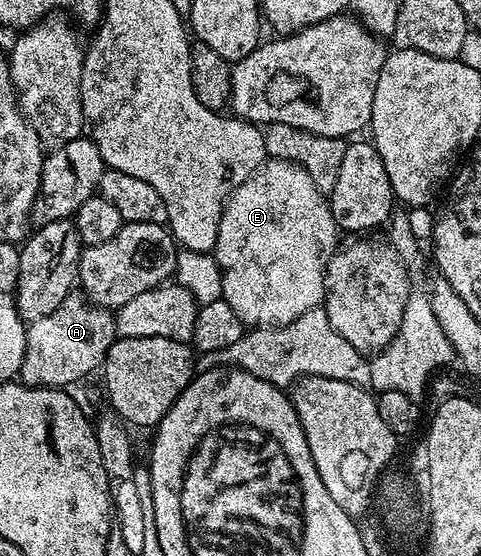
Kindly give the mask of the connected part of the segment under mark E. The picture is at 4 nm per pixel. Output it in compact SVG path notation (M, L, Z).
M268 158L231 195L213 252L221 269L223 300L248 328L283 327L324 302L326 269L337 250L337 228L328 196L296 163Z

